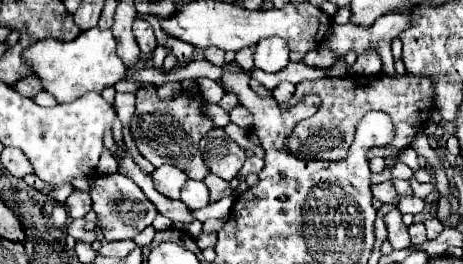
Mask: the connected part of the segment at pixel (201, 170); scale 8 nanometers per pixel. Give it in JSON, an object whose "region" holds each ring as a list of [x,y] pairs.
{"region":[[[146,86],[146,88],[138,90],[136,112],[134,112],[134,118],[132,118],[130,132],[134,136],[134,142],[140,150],[140,154],[146,160],[150,160],[156,168],[160,168],[164,164],[172,164],[172,166],[180,168],[182,172],[186,172],[188,178],[204,180],[210,170],[200,156],[198,142],[208,130],[214,128],[214,122],[208,120],[200,112],[200,106],[202,106],[202,96],[200,94],[182,92],[174,100],[160,100],[156,96],[154,86]]]}

